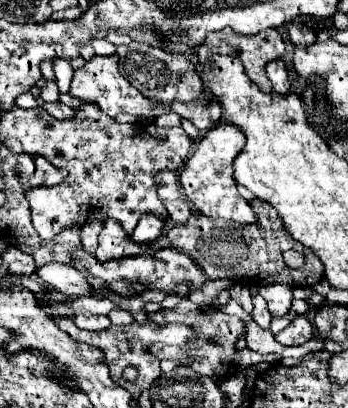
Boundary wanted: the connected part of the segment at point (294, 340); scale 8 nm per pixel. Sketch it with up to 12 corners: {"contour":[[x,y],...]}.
{"contour":[[299,315],[275,339],[281,345],[301,345],[313,337],[307,317]]}

